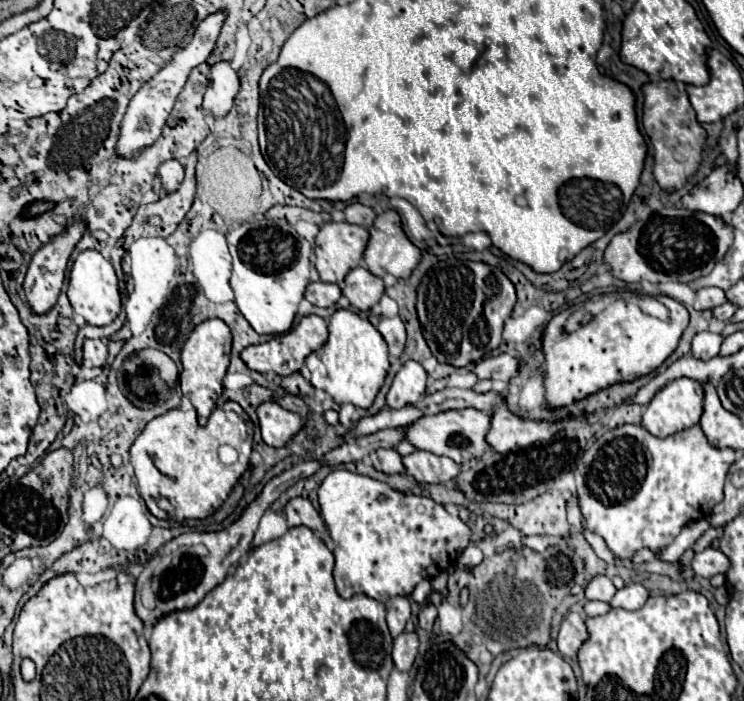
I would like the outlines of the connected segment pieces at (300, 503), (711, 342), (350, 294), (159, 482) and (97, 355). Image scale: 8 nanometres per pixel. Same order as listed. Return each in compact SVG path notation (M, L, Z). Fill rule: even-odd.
M294 497L286 503L286 515L288 515L288 525L290 527L298 527L298 525L306 525L310 529L324 529L322 517L320 513L314 509L314 505L304 499L304 497Z
M702 331L692 341L692 355L704 361L712 359L720 353L720 345L722 345L722 335L712 333L712 331Z
M354 267L344 279L342 293L348 297L352 307L358 307L360 311L370 311L380 301L384 293L384 283L368 269Z
M226 401L224 409L222 407L214 409L206 427L200 427L196 423L196 411L194 409L190 409L190 411L170 409L164 415L154 417L146 425L146 429L136 437L134 445L130 447L130 463L132 463L136 479L138 479L138 493L146 501L148 511L158 519L174 519L174 521L184 521L190 517L204 519L204 517L212 515L222 505L222 501L228 497L230 489L234 487L234 483L238 481L238 477L246 471L246 467L250 463L252 421L250 421L250 441L248 441L248 421L250 421L250 417L234 401ZM220 443L230 443L232 447L238 449L238 463L234 463L234 465L220 463L220 459L216 455L216 449Z
M88 339L84 343L84 363L92 367L102 367L106 363L108 349L100 339Z

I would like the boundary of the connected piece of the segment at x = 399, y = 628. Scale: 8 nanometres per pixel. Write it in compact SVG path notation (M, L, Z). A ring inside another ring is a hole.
M404 595L390 597L390 603L386 607L386 621L388 621L388 629L390 629L392 637L398 637L404 631L404 625L410 617L412 617L410 599Z

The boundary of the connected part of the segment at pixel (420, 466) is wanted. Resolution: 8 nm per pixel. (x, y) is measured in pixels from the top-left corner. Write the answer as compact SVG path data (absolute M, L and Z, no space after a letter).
M414 451L402 457L404 475L412 477L418 483L450 483L460 475L460 465L448 457L436 457L428 451Z

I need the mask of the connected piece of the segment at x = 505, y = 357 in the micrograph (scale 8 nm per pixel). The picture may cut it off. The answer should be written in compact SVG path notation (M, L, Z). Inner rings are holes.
M500 353L498 357L484 357L478 363L474 363L472 373L478 379L508 381L510 377L514 377L518 373L518 361L508 353Z

